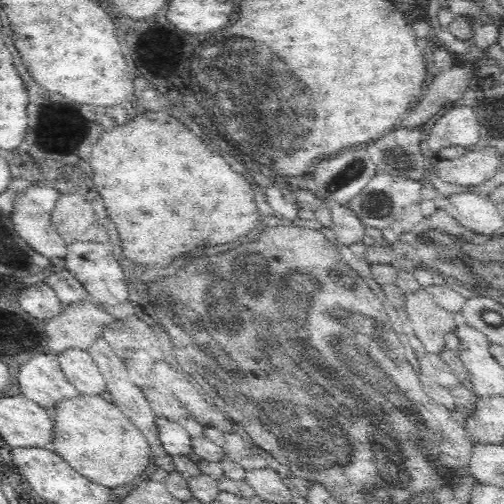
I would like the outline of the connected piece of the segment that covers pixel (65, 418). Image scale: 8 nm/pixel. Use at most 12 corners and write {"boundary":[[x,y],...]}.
{"boundary":[[100,396],[54,406],[56,452],[96,484],[139,480],[142,432]]}

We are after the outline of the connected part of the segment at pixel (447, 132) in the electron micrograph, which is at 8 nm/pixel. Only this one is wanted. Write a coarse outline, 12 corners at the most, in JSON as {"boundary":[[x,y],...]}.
{"boundary":[[452,105],[431,127],[426,144],[476,146],[480,123],[468,106]]}

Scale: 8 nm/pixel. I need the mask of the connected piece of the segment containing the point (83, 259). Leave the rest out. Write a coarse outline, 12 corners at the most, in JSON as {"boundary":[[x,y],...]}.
{"boundary":[[111,243],[67,244],[65,268],[92,299],[128,301]]}

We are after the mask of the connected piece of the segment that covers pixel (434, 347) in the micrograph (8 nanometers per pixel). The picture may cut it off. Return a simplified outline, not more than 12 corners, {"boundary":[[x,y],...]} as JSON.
{"boundary":[[425,289],[406,296],[410,330],[426,352],[442,352],[450,311]]}

